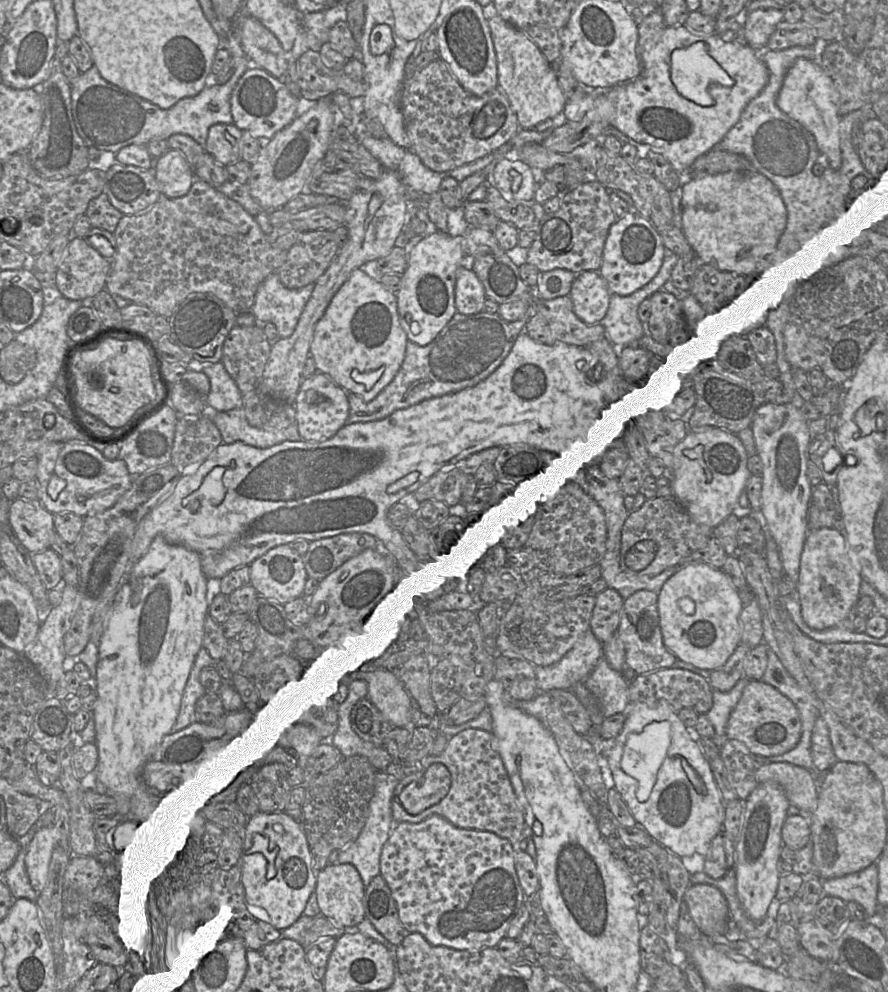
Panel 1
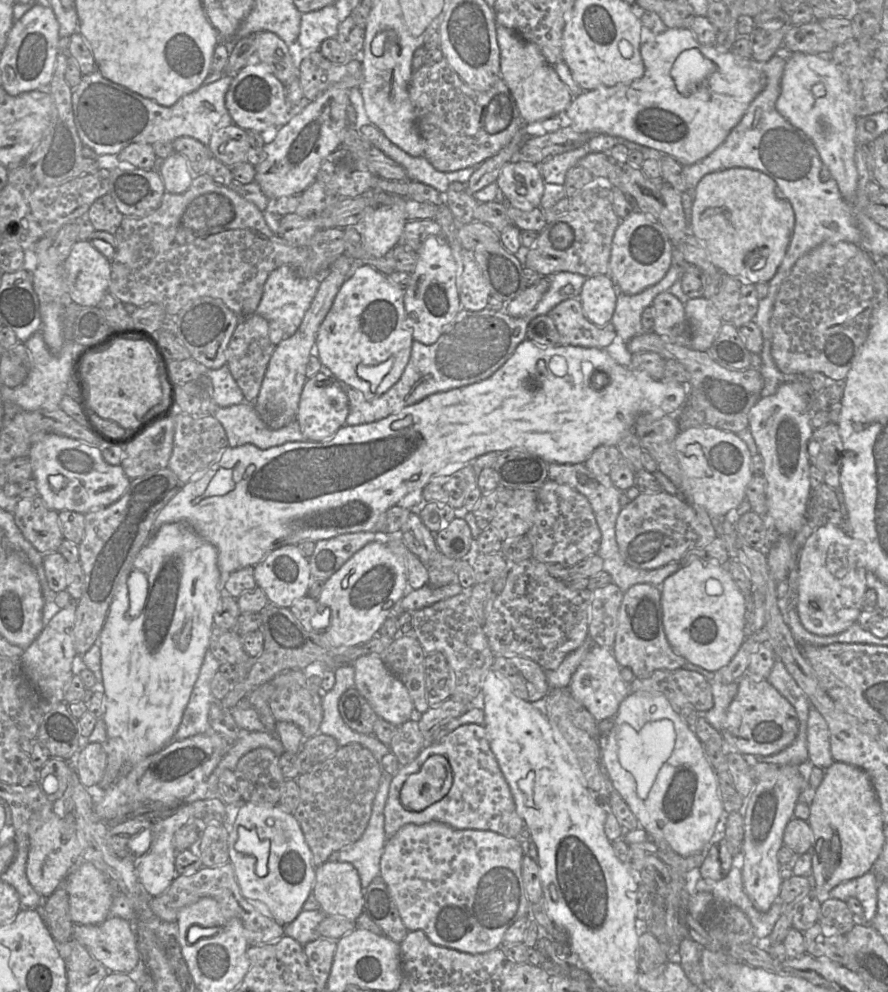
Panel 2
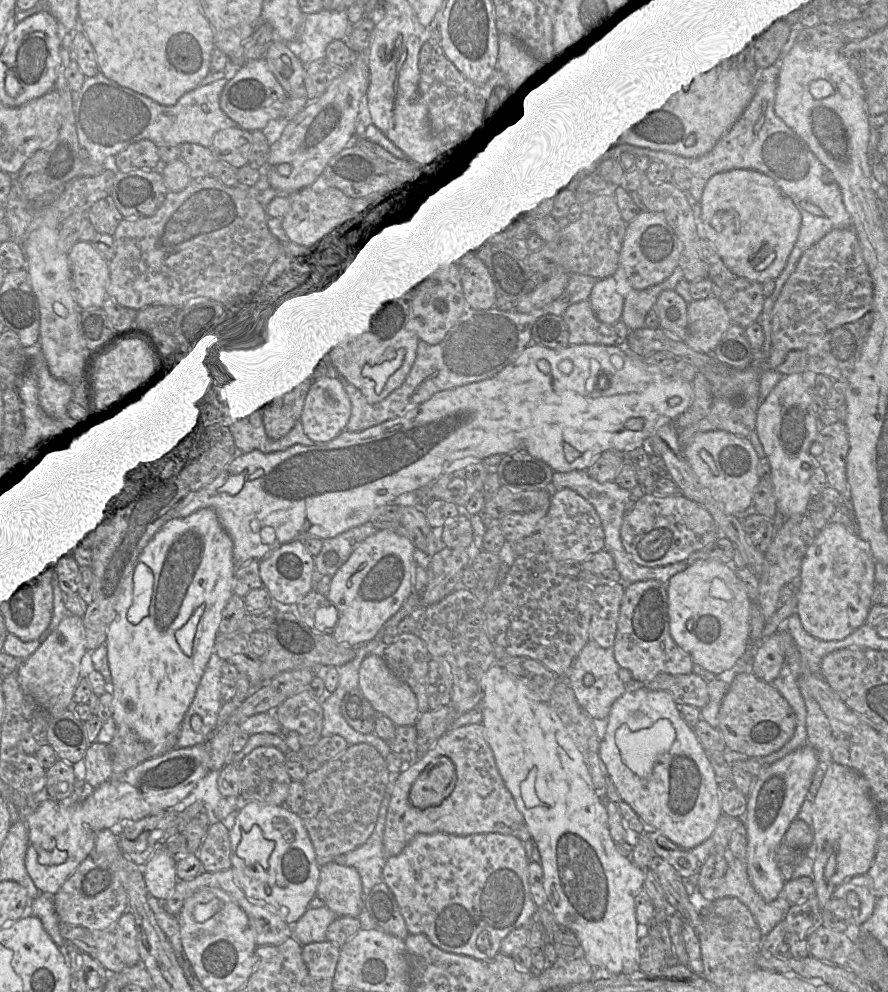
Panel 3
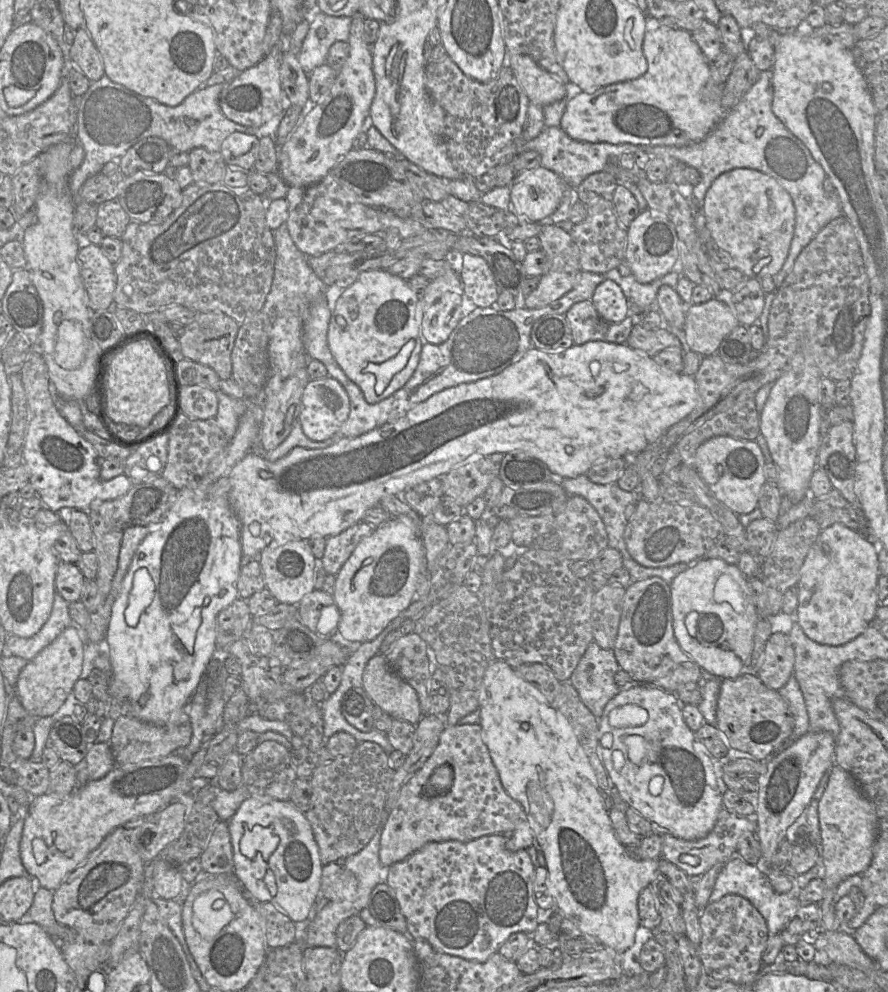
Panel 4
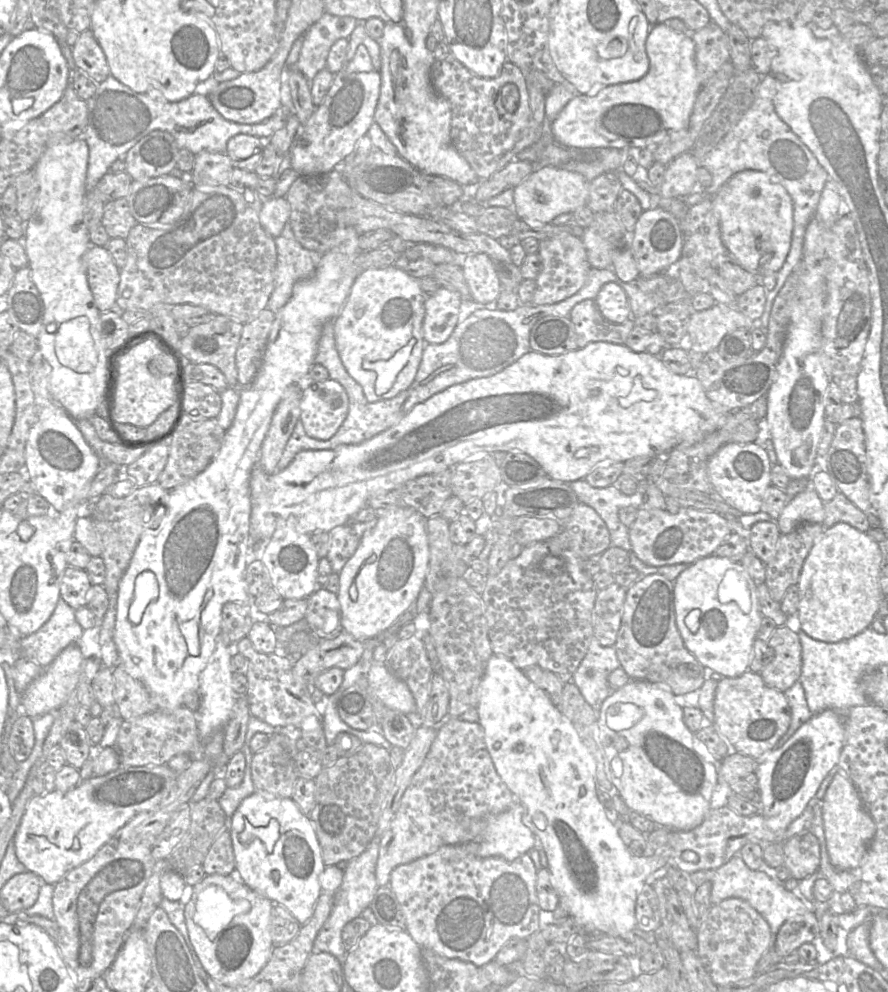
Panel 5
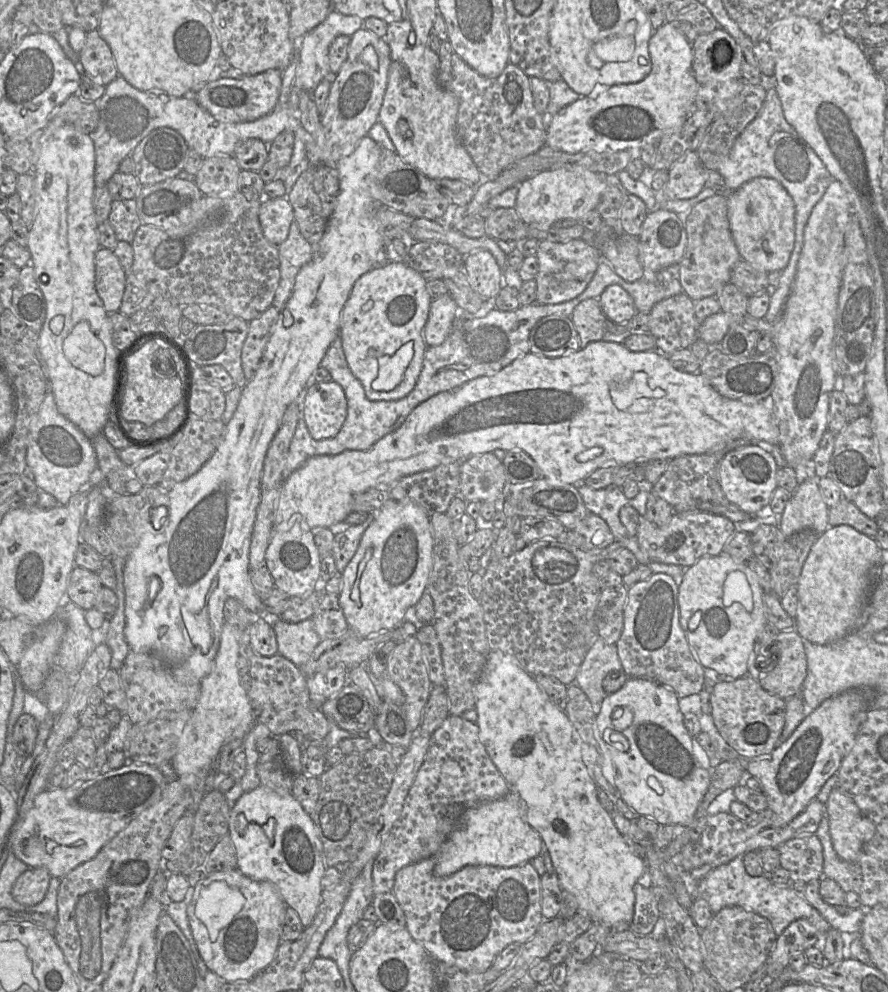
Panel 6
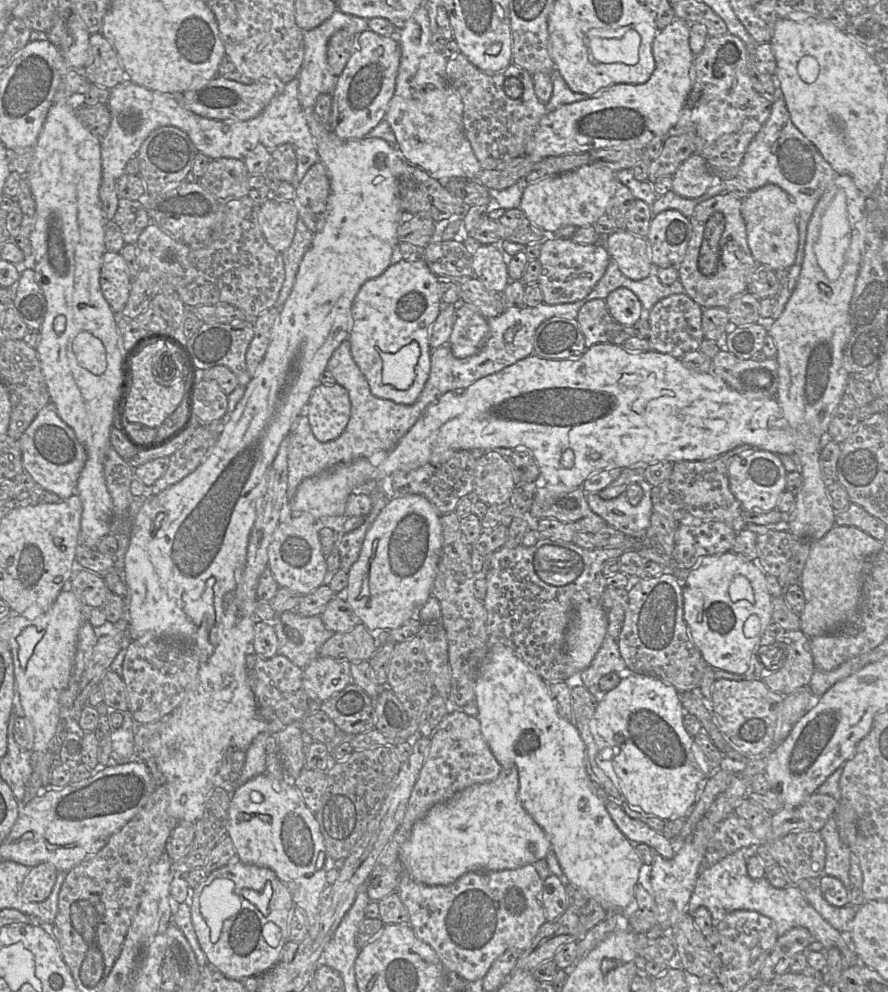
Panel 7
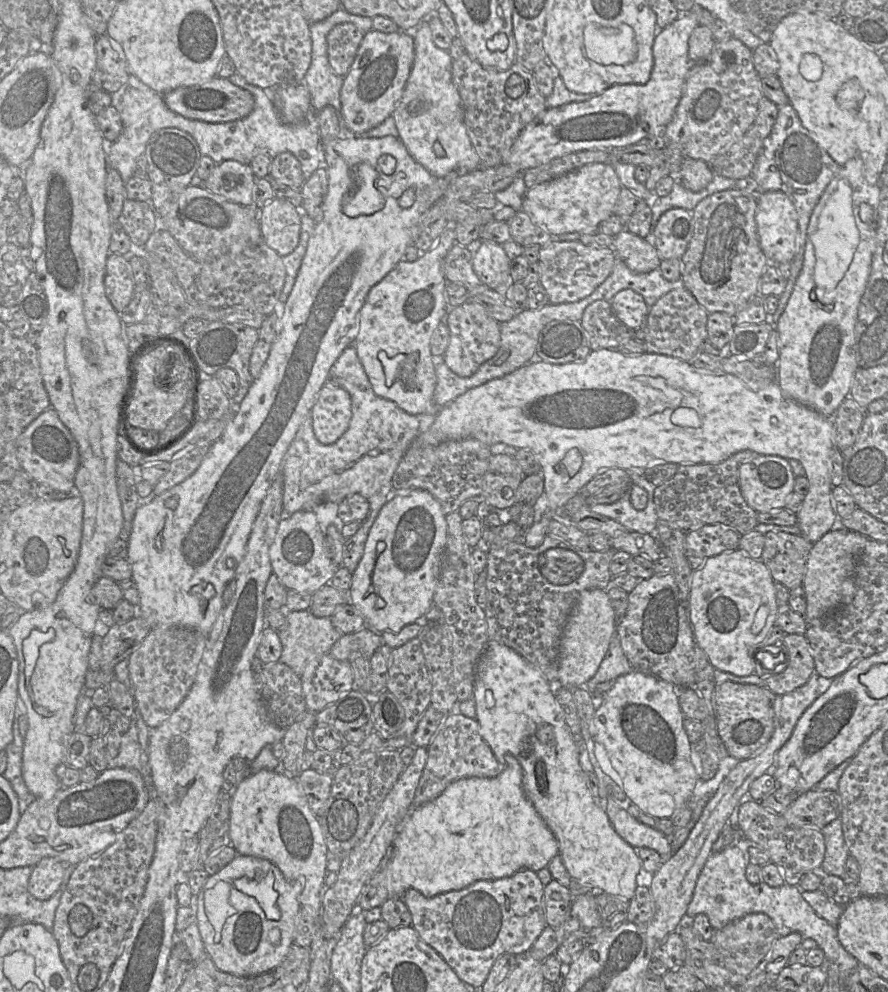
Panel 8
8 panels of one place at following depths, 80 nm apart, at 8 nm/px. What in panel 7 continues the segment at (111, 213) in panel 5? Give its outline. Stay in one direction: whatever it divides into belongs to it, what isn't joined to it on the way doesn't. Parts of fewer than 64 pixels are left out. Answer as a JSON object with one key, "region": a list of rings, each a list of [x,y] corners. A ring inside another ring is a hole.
{"region":[[[119,199],[112,219],[120,228],[125,244],[135,245],[142,231],[151,223],[143,200]]]}

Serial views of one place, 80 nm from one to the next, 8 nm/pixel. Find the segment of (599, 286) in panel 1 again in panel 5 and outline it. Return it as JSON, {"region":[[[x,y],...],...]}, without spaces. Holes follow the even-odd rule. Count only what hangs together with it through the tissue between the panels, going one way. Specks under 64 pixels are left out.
{"region":[[[608,282],[600,289],[595,303],[603,317],[611,323],[621,324],[632,315],[627,294],[614,282]]]}

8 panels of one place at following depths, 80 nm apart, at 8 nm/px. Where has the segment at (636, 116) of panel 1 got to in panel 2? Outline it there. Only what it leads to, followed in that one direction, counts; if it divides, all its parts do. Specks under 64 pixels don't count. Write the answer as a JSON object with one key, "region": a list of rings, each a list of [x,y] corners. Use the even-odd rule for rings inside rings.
{"region":[[[666,28],[662,32],[649,34],[640,45],[640,55],[644,65],[644,75],[639,80],[584,91],[574,96],[564,113],[565,125],[570,125],[577,133],[624,138],[669,155],[682,166],[687,166],[702,160],[725,141],[764,87],[762,63],[752,58],[740,57],[732,51],[721,51],[714,45],[701,45],[689,28]],[[691,48],[697,48],[713,63],[715,70],[690,95],[682,96],[676,90],[670,71],[679,54]]]}

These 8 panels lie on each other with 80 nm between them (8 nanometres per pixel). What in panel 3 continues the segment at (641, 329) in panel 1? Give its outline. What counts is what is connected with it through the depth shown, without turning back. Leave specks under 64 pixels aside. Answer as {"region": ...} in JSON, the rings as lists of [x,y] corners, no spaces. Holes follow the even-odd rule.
{"region":[[[678,266],[662,282],[643,290],[631,289],[624,298],[621,320],[632,331],[645,327],[644,321],[647,312],[655,308],[657,296],[664,290],[674,290],[679,280],[683,278]]]}

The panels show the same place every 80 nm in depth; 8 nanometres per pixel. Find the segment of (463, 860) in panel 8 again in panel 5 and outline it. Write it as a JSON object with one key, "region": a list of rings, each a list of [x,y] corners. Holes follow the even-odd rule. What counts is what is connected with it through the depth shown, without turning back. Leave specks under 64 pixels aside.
{"region":[[[516,802],[508,810],[491,815],[485,828],[470,843],[477,844],[477,856],[502,857],[512,862],[536,847],[536,835],[523,823],[523,806]]]}

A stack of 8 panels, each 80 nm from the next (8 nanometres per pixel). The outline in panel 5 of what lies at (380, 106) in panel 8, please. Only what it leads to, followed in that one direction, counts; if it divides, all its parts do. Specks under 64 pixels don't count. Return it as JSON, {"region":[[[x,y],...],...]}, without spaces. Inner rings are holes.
{"region":[[[363,22],[357,24],[348,40],[348,52],[341,69],[334,75],[323,102],[303,126],[299,125],[289,151],[291,166],[299,176],[333,170],[355,150],[359,139],[367,135],[374,122],[381,88],[380,45],[369,36]]]}

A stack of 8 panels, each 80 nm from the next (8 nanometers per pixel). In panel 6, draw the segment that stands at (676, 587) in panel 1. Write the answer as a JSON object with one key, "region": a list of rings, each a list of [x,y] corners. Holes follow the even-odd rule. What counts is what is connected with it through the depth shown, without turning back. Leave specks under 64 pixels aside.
{"region":[[[723,551],[715,556],[699,558],[685,569],[678,582],[680,625],[697,661],[704,667],[733,678],[748,674],[748,659],[759,632],[767,622],[763,603],[764,590],[747,561],[738,561]]]}

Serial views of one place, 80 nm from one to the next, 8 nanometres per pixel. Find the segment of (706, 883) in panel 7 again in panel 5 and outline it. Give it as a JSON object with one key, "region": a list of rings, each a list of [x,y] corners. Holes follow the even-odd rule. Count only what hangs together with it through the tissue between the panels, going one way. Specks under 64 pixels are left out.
{"region":[[[735,855],[726,864],[714,870],[710,902],[717,905],[727,898],[739,898],[745,900],[768,923],[771,933],[776,937],[781,926],[795,915],[805,914],[811,911],[811,907],[797,892],[791,892],[781,886],[772,873],[765,868],[751,870],[746,866],[740,855]]]}

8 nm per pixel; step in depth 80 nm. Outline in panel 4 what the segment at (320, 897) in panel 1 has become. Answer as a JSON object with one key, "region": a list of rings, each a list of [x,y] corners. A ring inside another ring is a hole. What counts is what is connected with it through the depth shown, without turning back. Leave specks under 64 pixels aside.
{"region":[[[335,862],[323,865],[320,895],[328,901],[353,901],[357,892],[355,875]]]}

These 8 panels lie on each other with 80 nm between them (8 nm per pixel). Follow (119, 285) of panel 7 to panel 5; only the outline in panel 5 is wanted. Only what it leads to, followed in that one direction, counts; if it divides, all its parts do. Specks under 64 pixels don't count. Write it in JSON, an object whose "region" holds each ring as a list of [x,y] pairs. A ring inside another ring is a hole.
{"region":[[[91,245],[82,257],[98,310],[110,311],[117,298],[120,269],[105,246]]]}

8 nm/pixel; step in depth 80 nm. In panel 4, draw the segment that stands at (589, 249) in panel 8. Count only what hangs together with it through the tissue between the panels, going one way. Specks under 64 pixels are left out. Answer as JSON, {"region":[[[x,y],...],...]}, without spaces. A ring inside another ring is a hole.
{"region":[[[544,224],[538,238],[540,248],[546,254],[545,272],[540,276],[537,288],[523,299],[523,306],[528,309],[538,309],[561,298],[575,286],[577,275],[581,272],[579,248],[567,231],[555,224]]]}

